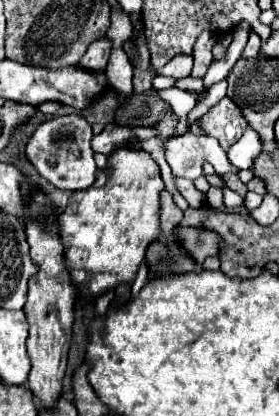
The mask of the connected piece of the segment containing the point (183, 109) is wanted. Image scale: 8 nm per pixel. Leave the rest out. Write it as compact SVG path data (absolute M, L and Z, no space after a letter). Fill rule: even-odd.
M177 87L160 90L158 93L163 100L172 106L173 111L179 117L176 133L178 135L185 134L189 130L189 127L187 127L188 114L197 104L196 96L191 96L193 94Z

